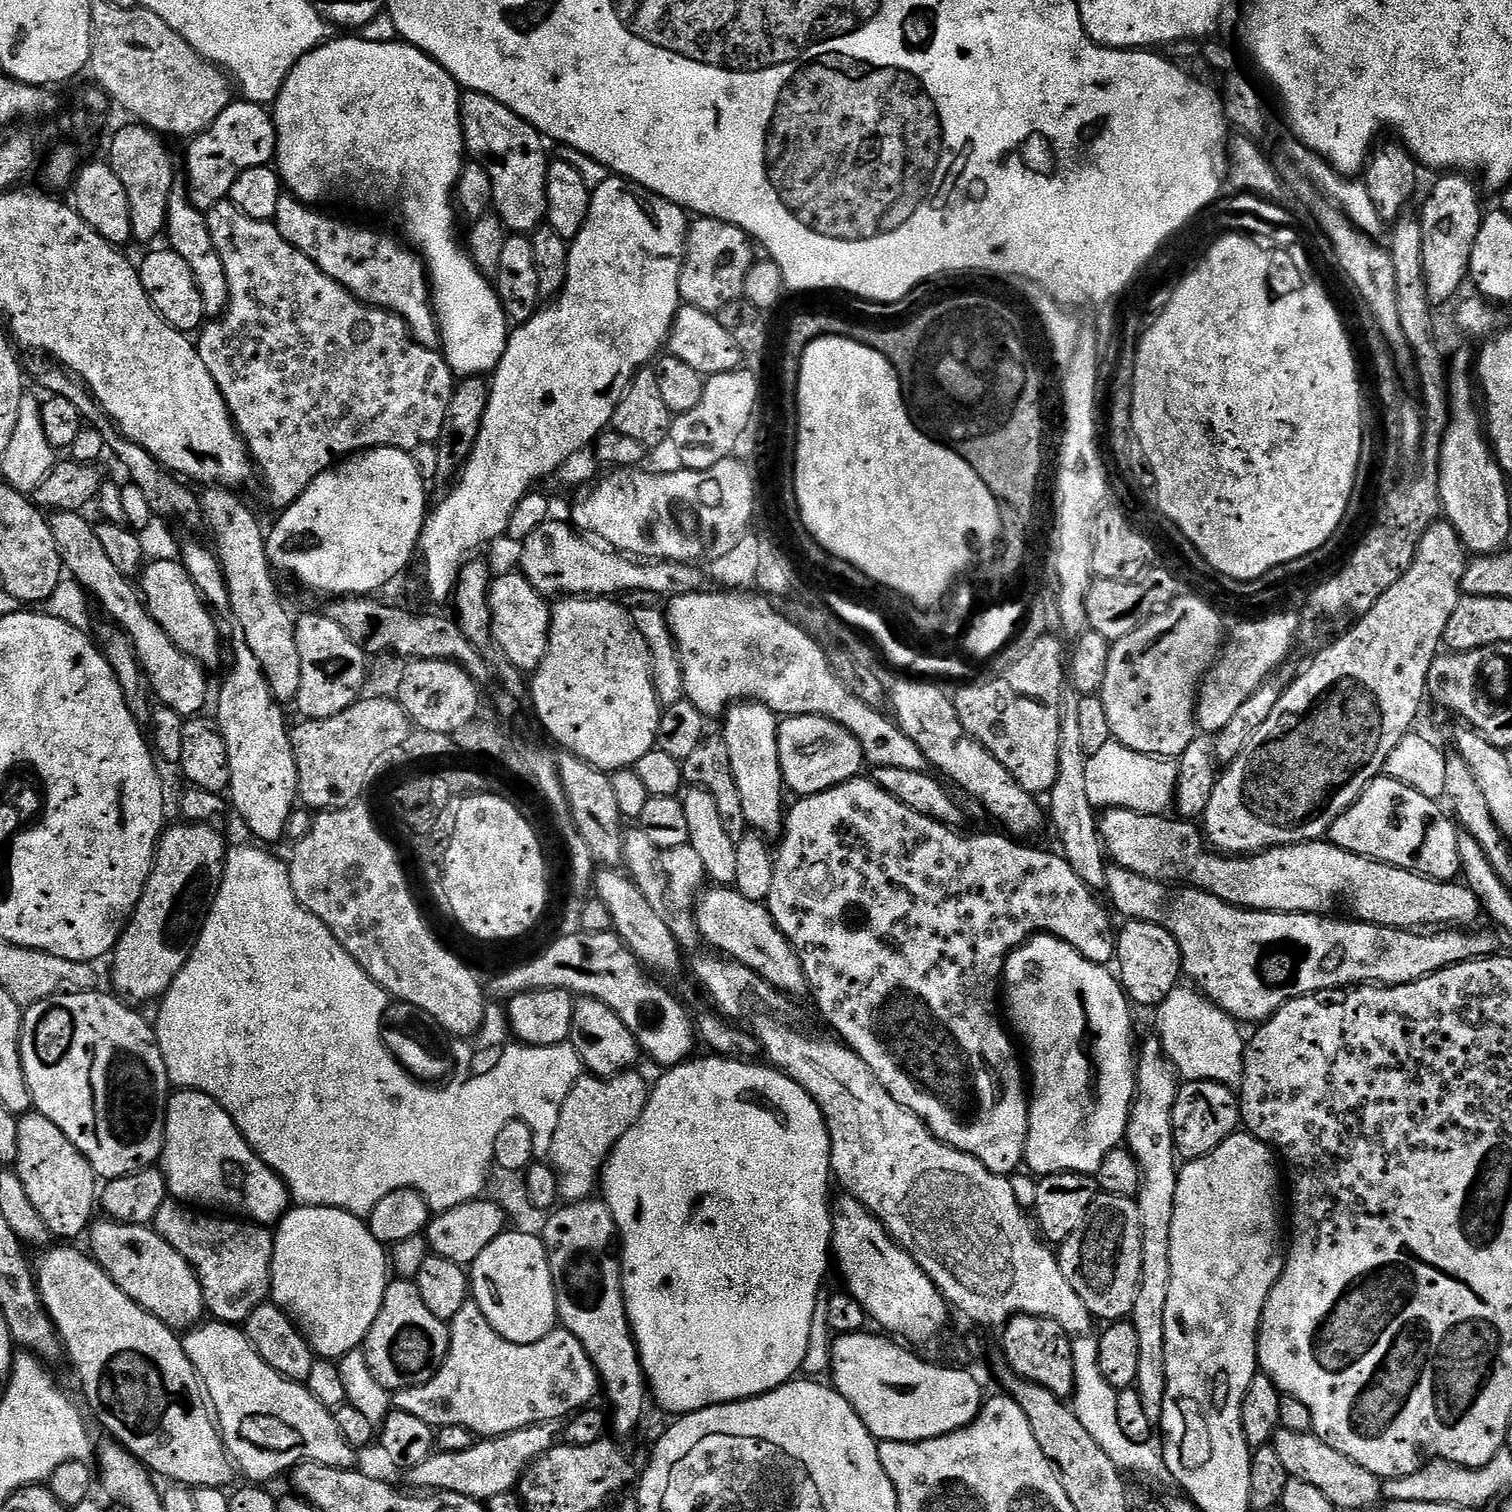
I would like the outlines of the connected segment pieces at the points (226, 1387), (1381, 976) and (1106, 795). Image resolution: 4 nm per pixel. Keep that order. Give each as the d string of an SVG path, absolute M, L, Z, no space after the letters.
M204 1322L199 1326L191 1329L183 1337L184 1349L190 1358L192 1364L196 1367L196 1373L200 1375L200 1380L204 1384L204 1391L210 1401L211 1407L214 1409L216 1423L220 1426L220 1437L224 1440L224 1448L232 1458L232 1463L237 1469L240 1468L249 1476L252 1482L268 1482L264 1480L272 1480L275 1476L291 1473L292 1469L298 1464L303 1464L305 1460L313 1460L322 1466L334 1466L335 1468L356 1468L357 1449L350 1447L342 1438L342 1434L336 1425L336 1417L331 1411L324 1409L324 1404L312 1392L307 1392L303 1383L288 1380L285 1376L279 1376L276 1371L267 1364L258 1354L258 1350L248 1341L248 1336L235 1324L221 1324L219 1322Z
M1109 863L1106 870L1106 878L1104 879L1104 888L1108 892L1107 903L1114 909L1117 917L1124 916L1125 921L1141 920L1142 922L1150 922L1162 926L1174 938L1174 942L1180 951L1180 963L1182 972L1185 977L1188 976L1193 985L1203 995L1207 996L1212 1003L1217 1004L1224 1012L1228 1013L1233 1020L1237 1022L1245 1022L1249 1020L1252 1026L1259 1025L1265 1020L1269 1020L1274 1013L1287 1000L1293 1000L1299 996L1313 996L1315 992L1330 992L1333 990L1343 990L1361 984L1379 984L1387 986L1390 984L1409 984L1415 980L1426 978L1430 974L1434 974L1443 968L1449 968L1455 964L1465 964L1471 960L1478 960L1486 956L1497 955L1495 931L1492 932L1472 932L1476 930L1461 930L1455 926L1445 927L1443 930L1409 930L1406 928L1383 928L1377 924L1366 924L1363 922L1353 922L1348 920L1331 920L1333 917L1328 914L1313 914L1310 912L1250 912L1246 908L1236 908L1232 904L1223 904L1216 896L1212 896L1209 892L1201 892L1198 888L1190 888L1187 886L1169 886L1162 880L1151 880L1150 878L1142 878L1142 874L1134 874L1130 870L1126 870L1122 866Z
M1113 742L1102 746L1098 754L1088 758L1086 795L1098 810L1125 808L1135 812L1145 812L1148 816L1159 816L1173 807L1179 769L1180 765L1175 759L1147 756L1130 750L1124 744Z

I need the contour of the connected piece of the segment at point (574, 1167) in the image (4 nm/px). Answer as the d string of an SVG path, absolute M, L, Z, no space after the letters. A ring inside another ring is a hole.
M639 1071L619 1072L617 1076L581 1075L576 1085L566 1094L558 1114L558 1130L550 1157L551 1167L558 1177L558 1196L561 1201L586 1200L597 1191L604 1163L622 1134L642 1118L650 1091L649 1081L639 1076Z

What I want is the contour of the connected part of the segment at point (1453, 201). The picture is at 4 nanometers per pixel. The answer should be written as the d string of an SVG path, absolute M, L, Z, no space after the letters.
M1444 174L1428 192L1418 211L1422 226L1422 262L1426 274L1426 290L1433 305L1440 306L1451 296L1461 295L1460 287L1469 279L1474 254L1474 242L1486 212L1480 209L1477 181L1468 174Z

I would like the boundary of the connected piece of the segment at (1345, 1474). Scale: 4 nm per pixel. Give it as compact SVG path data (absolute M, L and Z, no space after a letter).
M1281 1428L1275 1441L1274 1447L1282 1463L1288 1468L1289 1477L1310 1482L1334 1502L1337 1510L1344 1508L1372 1508L1378 1504L1378 1477L1370 1474L1370 1470L1360 1468L1358 1462L1346 1458L1346 1454L1338 1454L1334 1446L1321 1444L1314 1434L1291 1432Z

